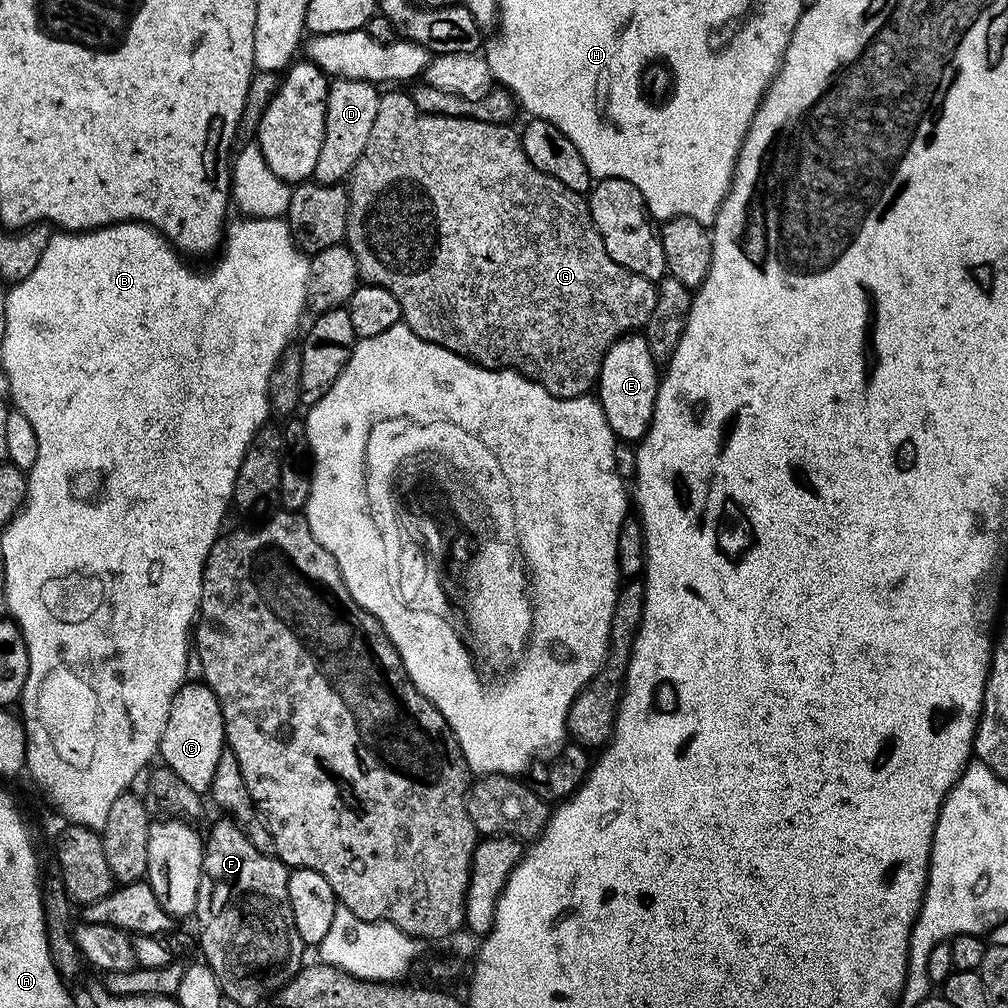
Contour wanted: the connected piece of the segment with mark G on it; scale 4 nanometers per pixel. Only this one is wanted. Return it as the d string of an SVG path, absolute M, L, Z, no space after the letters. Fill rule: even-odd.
M388 90L381 95L378 102L378 115L374 118L374 130L370 130L366 150L362 150L362 158L358 158L352 175L346 181L348 189L348 234L346 243L358 262L361 281L366 284L377 284L386 290L390 290L390 294L394 294L394 298L398 298L398 306L402 306L403 323L407 324L410 330L414 330L414 334L418 334L418 338L422 338L428 344L437 344L454 354L465 356L467 360L472 360L475 364L482 365L483 368L511 368L512 371L520 372L526 378L538 382L543 388L550 390L550 394L554 394L558 398L578 398L579 396L589 395L597 387L600 378L600 363L602 358L606 358L606 350L610 350L610 346L619 336L627 336L633 330L643 329L644 324L650 318L650 313L654 310L654 302L656 301L656 284L642 278L642 274L634 274L634 270L626 270L626 266L618 266L618 262L614 262L610 258L610 254L606 254L606 246L602 246L602 234L598 234L598 230L594 226L587 199L581 193L570 190L570 186L562 186L562 182L558 182L558 178L550 178L550 174L542 174L542 170L538 170L538 166L534 166L534 162L530 162L530 158L526 158L526 150L522 150L520 132L517 129L512 129L514 127L508 124L491 124L490 122L472 119L469 116L444 117L438 114L423 113L411 100L407 91L392 91L396 90Z

